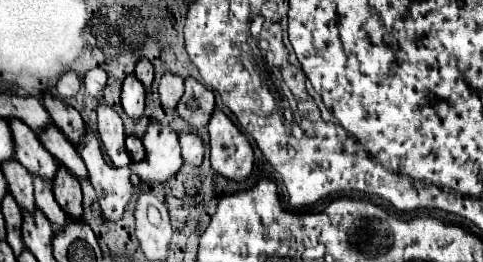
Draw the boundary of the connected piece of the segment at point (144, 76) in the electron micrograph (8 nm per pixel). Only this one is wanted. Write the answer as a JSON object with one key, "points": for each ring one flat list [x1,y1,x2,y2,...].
{"points":[[145,57,139,59,137,65,135,65,135,75,141,79,141,83,143,83,145,87,149,87,151,81,153,81,153,65,151,65,151,61,145,59]]}

